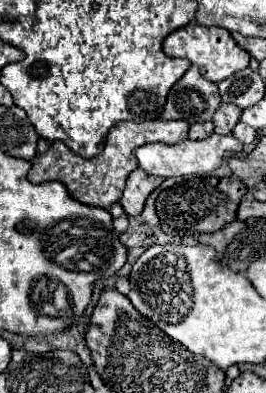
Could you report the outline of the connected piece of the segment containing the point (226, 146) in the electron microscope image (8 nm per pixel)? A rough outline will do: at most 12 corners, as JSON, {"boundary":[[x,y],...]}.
{"boundary":[[232,135],[134,151],[150,175],[206,175],[242,153]]}

